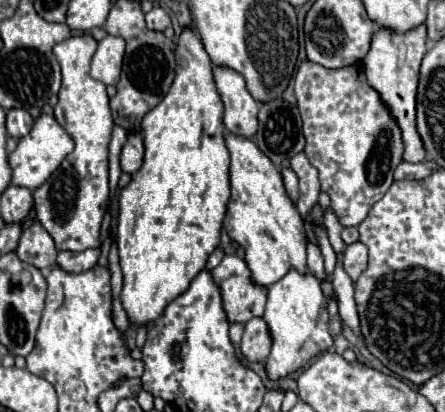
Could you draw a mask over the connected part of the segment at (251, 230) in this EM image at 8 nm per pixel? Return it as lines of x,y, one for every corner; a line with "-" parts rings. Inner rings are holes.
226,134
226,146
230,150
230,186
232,186
232,196
230,196
228,212
226,212
226,218
224,218
224,228
230,234
230,238
246,250
244,260
248,264
248,270
252,272
252,282
256,286
268,288
270,284
274,284
280,278
284,278
284,274
288,274
290,270
306,274
308,272
308,264
306,264
308,238
306,238
304,220
302,220
296,204
286,194
280,172
256,148
256,144
252,140
244,140
244,136

